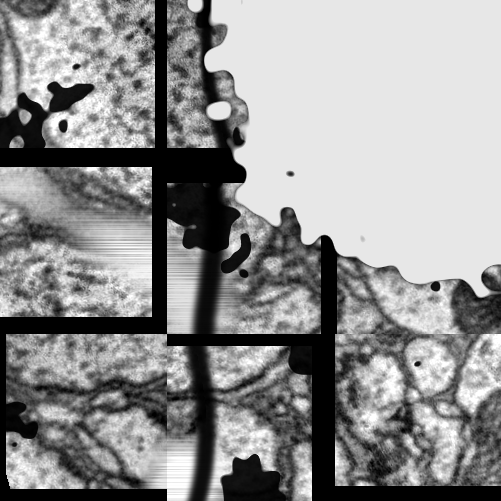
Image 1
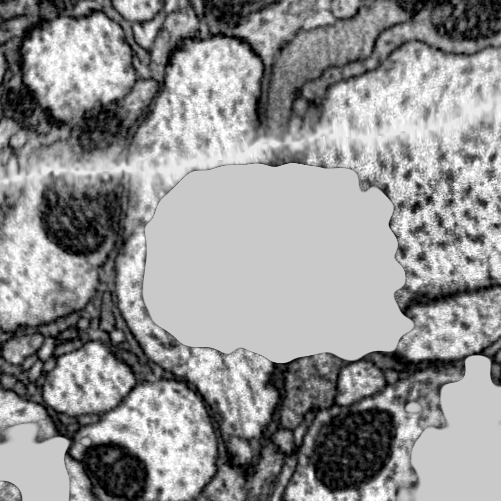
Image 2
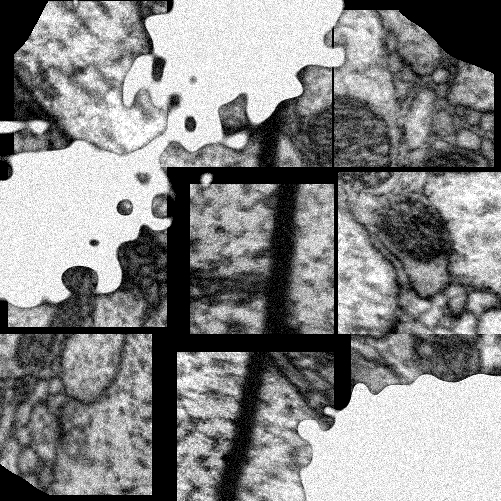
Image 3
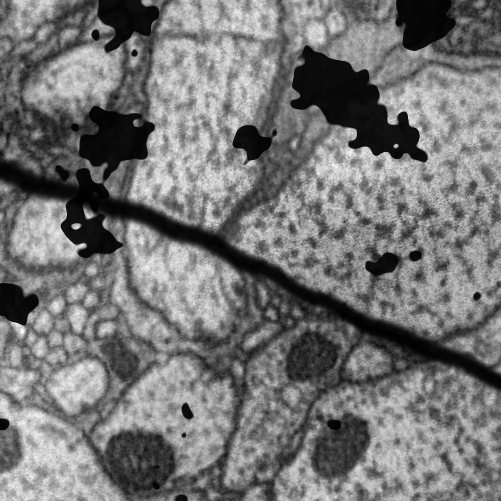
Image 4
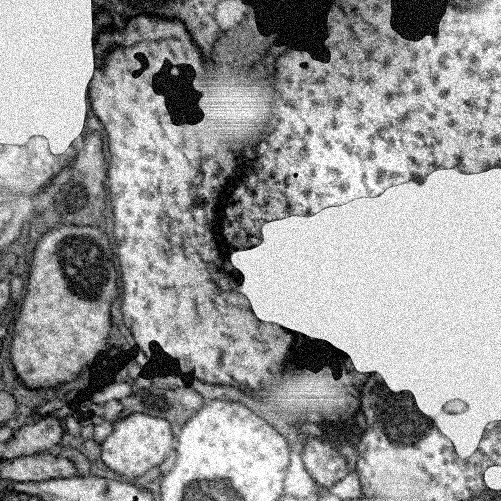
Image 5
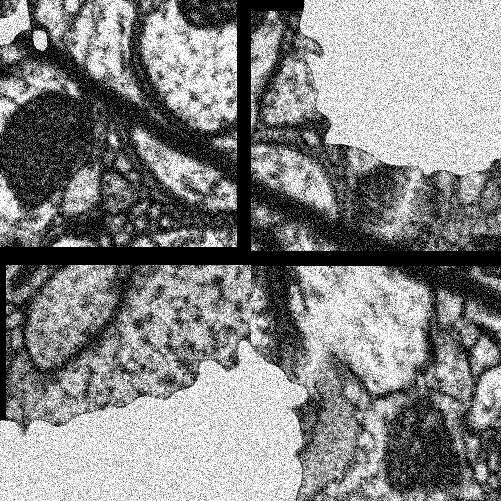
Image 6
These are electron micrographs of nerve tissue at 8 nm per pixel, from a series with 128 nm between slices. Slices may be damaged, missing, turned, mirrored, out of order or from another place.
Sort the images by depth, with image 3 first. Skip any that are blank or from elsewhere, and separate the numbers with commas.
3, 6, 2, 5, 4, 1

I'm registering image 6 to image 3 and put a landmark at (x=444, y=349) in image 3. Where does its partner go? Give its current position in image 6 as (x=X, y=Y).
(x=416, y=403)

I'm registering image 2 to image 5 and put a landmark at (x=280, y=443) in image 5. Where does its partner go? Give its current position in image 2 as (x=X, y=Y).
(x=217, y=445)

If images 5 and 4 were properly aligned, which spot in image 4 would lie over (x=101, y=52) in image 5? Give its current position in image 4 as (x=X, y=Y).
(x=181, y=18)

